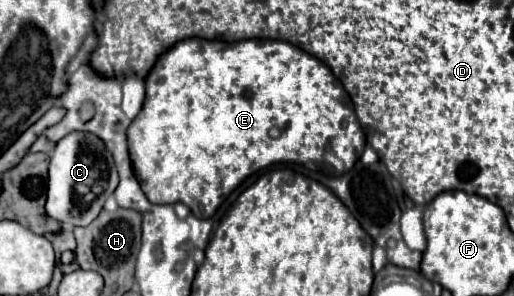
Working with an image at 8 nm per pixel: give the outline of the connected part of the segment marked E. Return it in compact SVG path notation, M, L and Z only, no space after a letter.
M185 39L171 47L151 69L149 77L145 79L147 95L141 113L133 119L133 123L127 129L127 139L129 139L129 155L133 163L133 171L141 183L143 193L151 203L157 205L173 205L173 203L185 203L191 213L197 219L207 219L213 217L217 207L221 205L223 197L229 195L243 183L249 175L275 165L275 163L299 163L299 165L319 165L325 161L327 155L327 167L333 171L333 175L343 175L343 171L349 171L353 167L353 161L361 157L365 149L365 135L363 129L357 121L357 115L351 107L351 101L347 99L347 93L339 79L331 73L327 65L323 65L319 59L313 55L301 51L299 47L287 43L287 41L261 41L261 39L251 39L251 41L237 41L237 43L221 43L221 41L205 41L205 39Z

